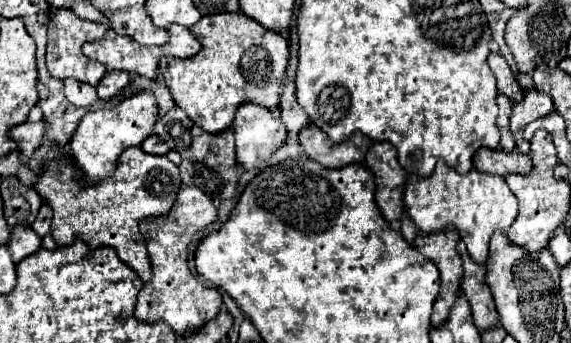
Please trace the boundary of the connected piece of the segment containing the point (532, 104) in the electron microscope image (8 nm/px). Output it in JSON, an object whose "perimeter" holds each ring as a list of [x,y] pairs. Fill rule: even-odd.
{"perimeter":[[[527,90],[523,100],[513,106],[511,132],[513,132],[513,138],[517,142],[519,152],[523,152],[523,154],[529,152],[529,142],[523,138],[523,128],[541,116],[547,116],[553,110],[555,110],[553,100],[539,90]]]}

